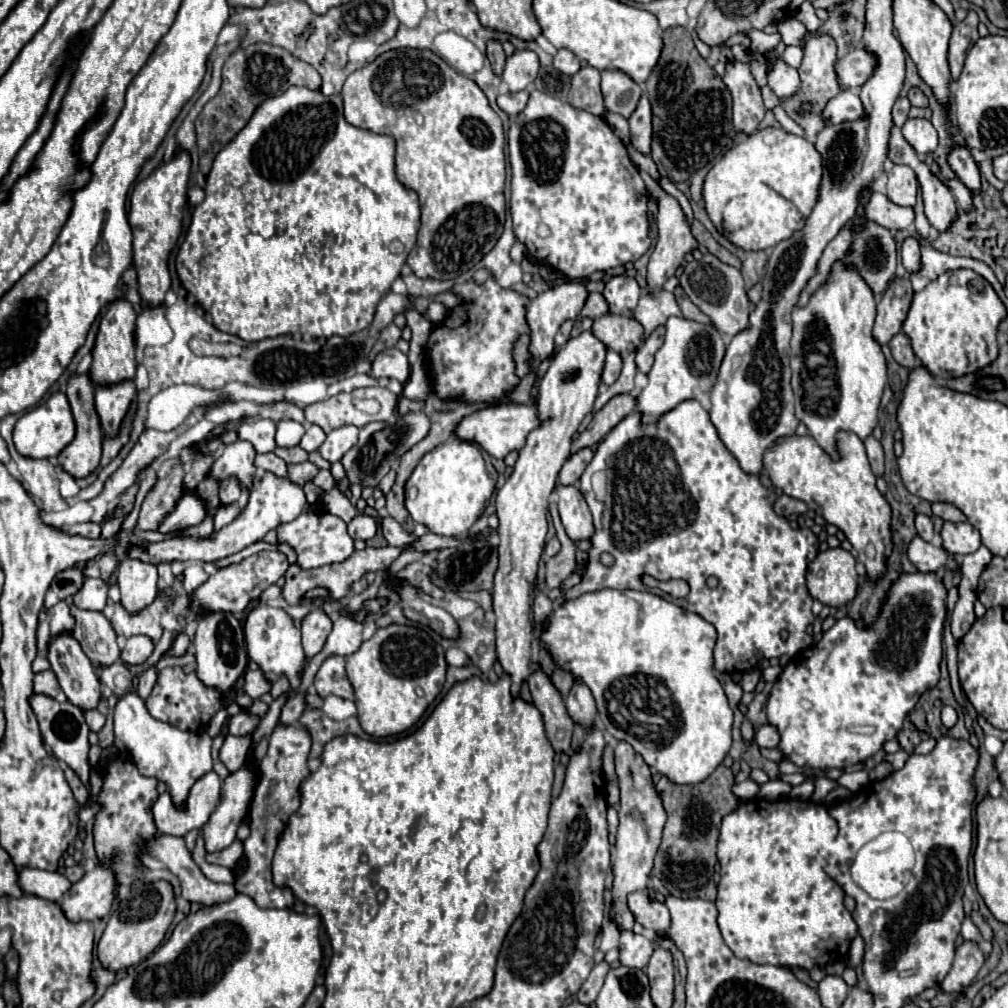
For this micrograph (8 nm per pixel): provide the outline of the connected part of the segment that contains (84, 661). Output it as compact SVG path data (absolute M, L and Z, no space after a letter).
M60 632L50 640L48 660L52 670L72 704L82 710L98 708L100 684L96 670L82 652L78 640L70 632Z

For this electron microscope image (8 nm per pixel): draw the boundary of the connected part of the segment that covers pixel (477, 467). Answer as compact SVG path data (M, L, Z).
M450 438L442 448L428 452L406 482L406 510L414 522L424 524L430 532L440 536L464 536L472 524L482 516L498 472L490 456L476 444Z

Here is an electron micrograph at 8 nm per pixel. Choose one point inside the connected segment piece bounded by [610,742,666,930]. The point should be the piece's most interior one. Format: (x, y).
(642, 816)

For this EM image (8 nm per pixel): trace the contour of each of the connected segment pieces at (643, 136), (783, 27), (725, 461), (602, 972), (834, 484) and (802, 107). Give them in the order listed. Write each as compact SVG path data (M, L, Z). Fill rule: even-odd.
M644 92L636 110L628 118L630 132L632 132L632 144L644 154L650 152L650 140L652 140L652 120L650 118L652 118L650 102L648 102L648 96Z
M788 18L776 24L778 34L782 36L784 44L792 44L792 46L800 46L806 34L806 26L802 22L798 22L796 18Z
M684 400L680 402L676 408L668 410L666 414L662 414L656 422L652 424L644 424L642 422L642 414L638 410L630 412L622 422L618 422L612 432L608 432L604 436L604 440L598 444L596 452L594 452L594 458L592 462L588 464L588 468L584 470L582 474L582 494L590 506L590 512L594 516L594 536L590 538L590 550L588 550L588 564L586 564L586 574L582 576L580 584L576 584L574 588L570 588L564 598L566 600L574 600L586 592L592 592L594 588L630 588L630 590L652 590L654 594L678 604L680 608L684 610L690 610L694 614L700 614L704 620L708 620L710 624L714 624L714 628L718 630L718 640L716 640L716 648L714 648L714 668L718 672L750 672L758 666L760 660L764 658L772 658L772 656L782 656L782 654L788 654L788 656L794 656L798 654L800 650L806 650L810 644L812 644L812 636L808 634L808 626L814 622L814 614L812 614L812 596L806 588L806 568L808 564L816 558L818 554L818 538L816 534L810 530L810 528L800 528L800 530L792 530L788 520L784 516L778 516L774 512L774 488L766 488L762 482L760 482L760 476L758 474L748 474L740 468L738 460L728 452L728 448L722 444L722 440L718 438L718 434L714 432L714 426L710 424L710 418L708 418L708 412L702 408L700 402L696 400ZM596 472L604 472L604 476L612 476L612 488L606 486L606 492L604 496L596 496L596 492L592 490L590 486L590 478L596 474ZM602 552L610 552L616 562L612 568L606 568L600 564L600 554ZM642 574L650 574L652 578L660 580L660 582L666 582L666 580L672 580L672 578L682 578L688 582L690 586L690 592L686 598L672 598L670 594L662 592L660 588L648 588L642 584L640 576ZM710 576L716 576L718 578L718 586L716 588L708 588L706 580ZM782 630L788 630L788 638L786 642L780 638L780 632Z
M606 960L600 962L600 964L596 964L596 966L592 968L588 980L582 984L582 988L580 988L578 994L576 994L578 1002L582 1002L582 1004L592 1004L592 1002L596 1000L602 984L604 984L604 978L606 978L608 970L610 970L610 964L608 964Z
M840 430L836 434L836 448L840 458L832 460L812 436L784 436L764 450L764 472L784 494L804 500L828 524L838 526L858 550L858 562L864 564L866 574L878 578L886 572L886 558L892 550L890 504L876 488L876 476L870 470L864 442L852 432Z
M812 34L806 44L804 44L804 58L802 64L798 68L800 74L800 88L796 94L780 98L780 106L786 110L786 114L806 132L808 138L816 138L816 134L820 130L824 130L830 122L822 116L822 110L826 108L828 100L834 98L840 92L840 84L838 84L838 74L836 74L836 64L838 56L836 56L836 42L830 34Z

